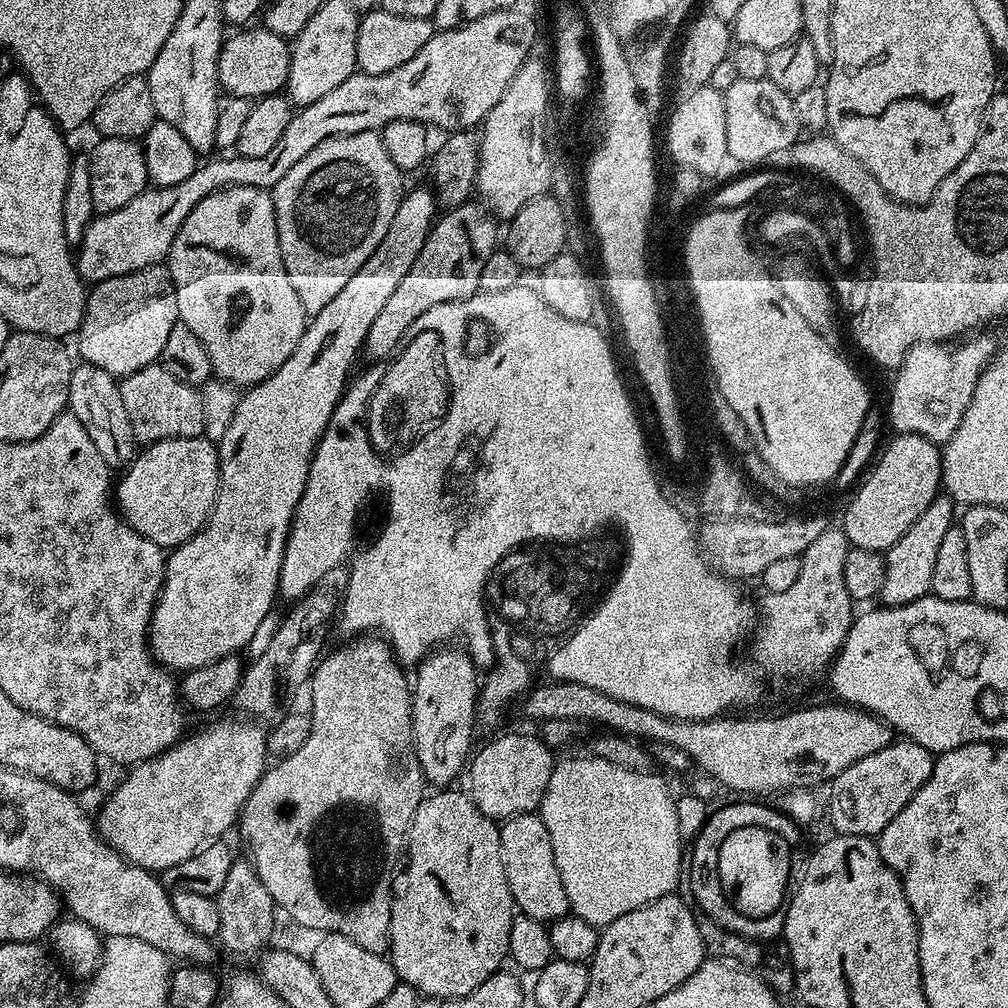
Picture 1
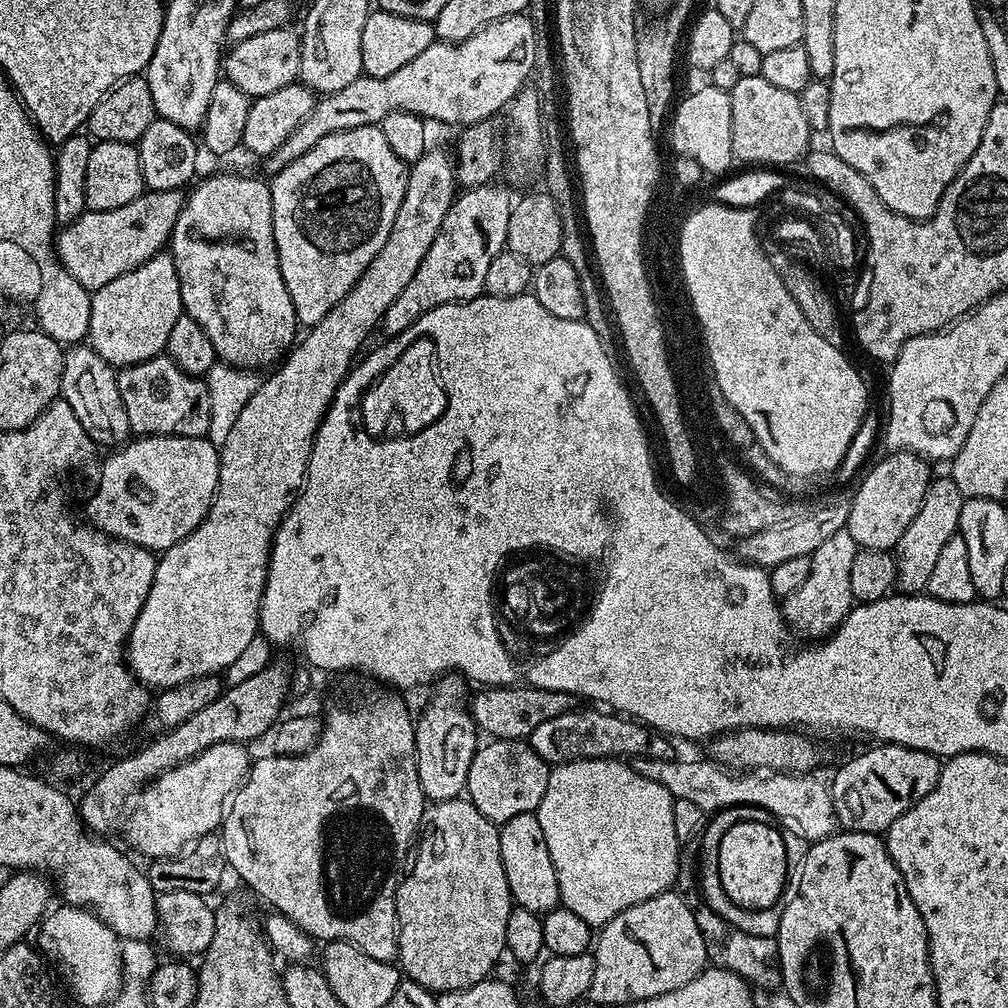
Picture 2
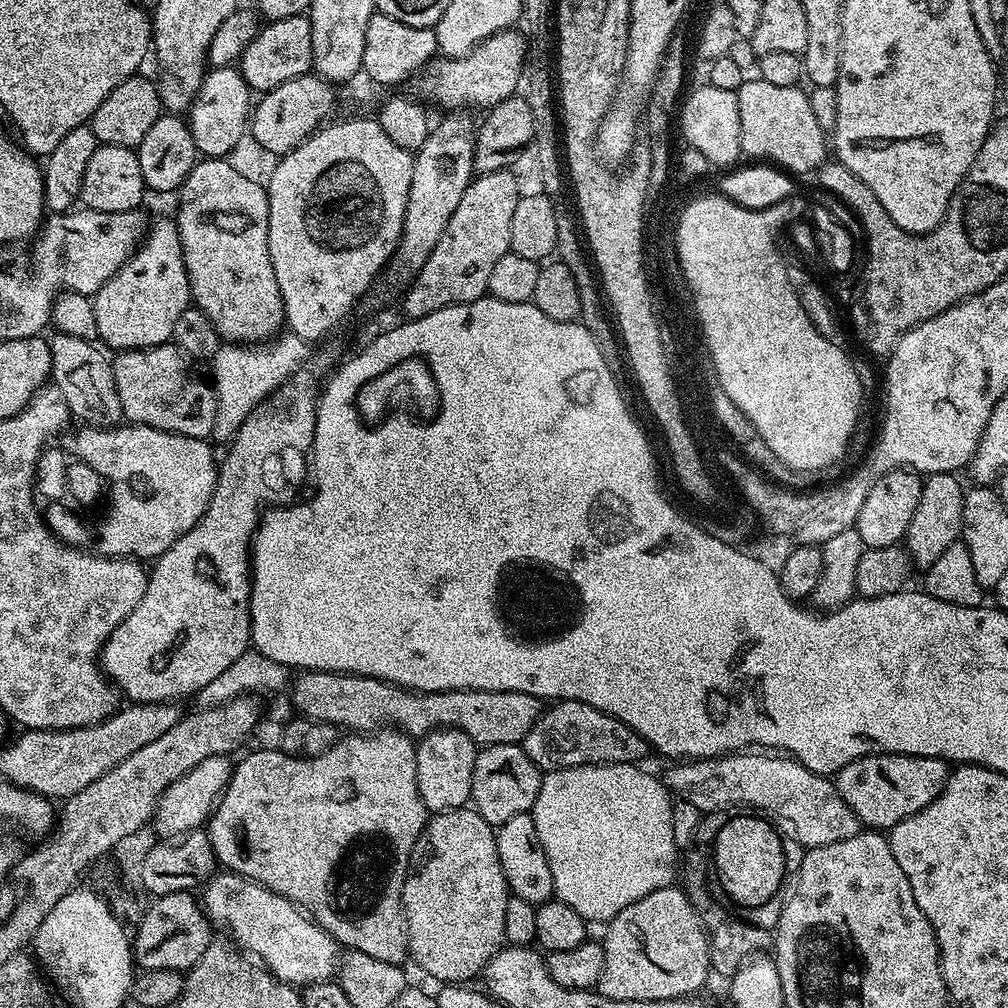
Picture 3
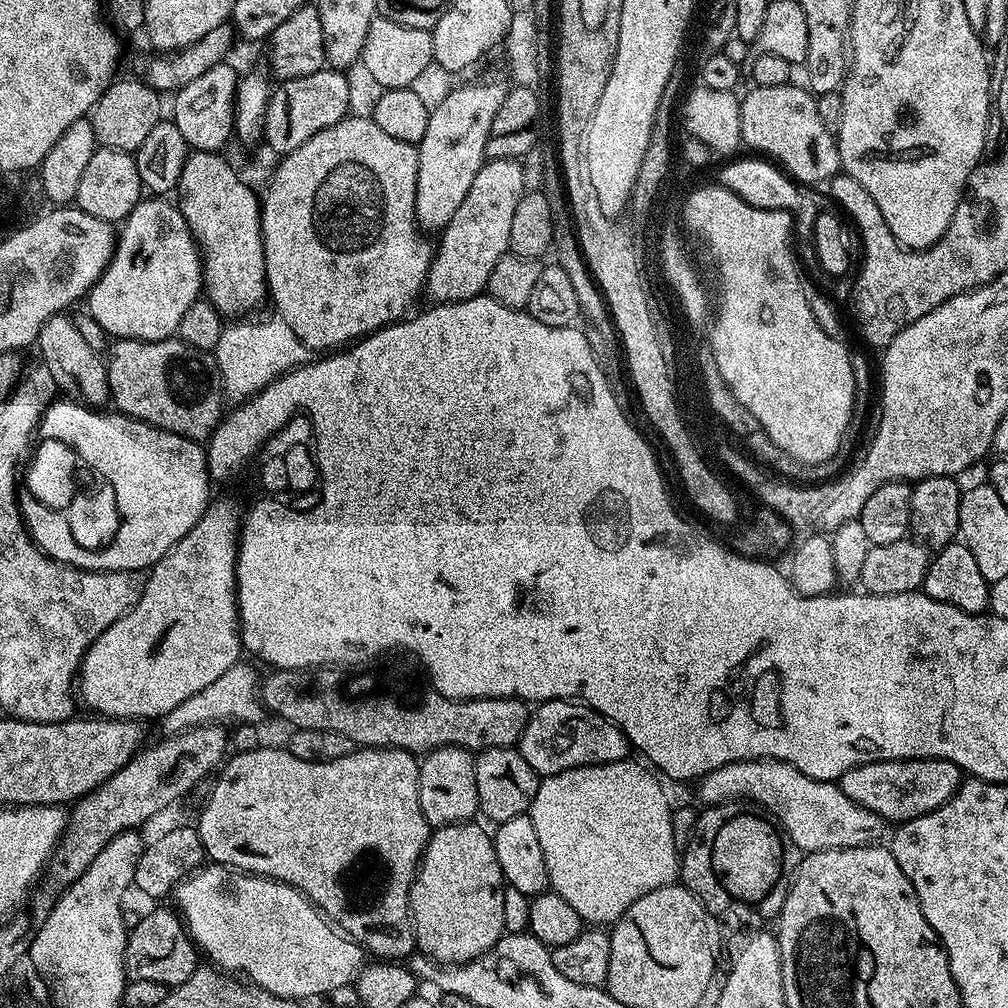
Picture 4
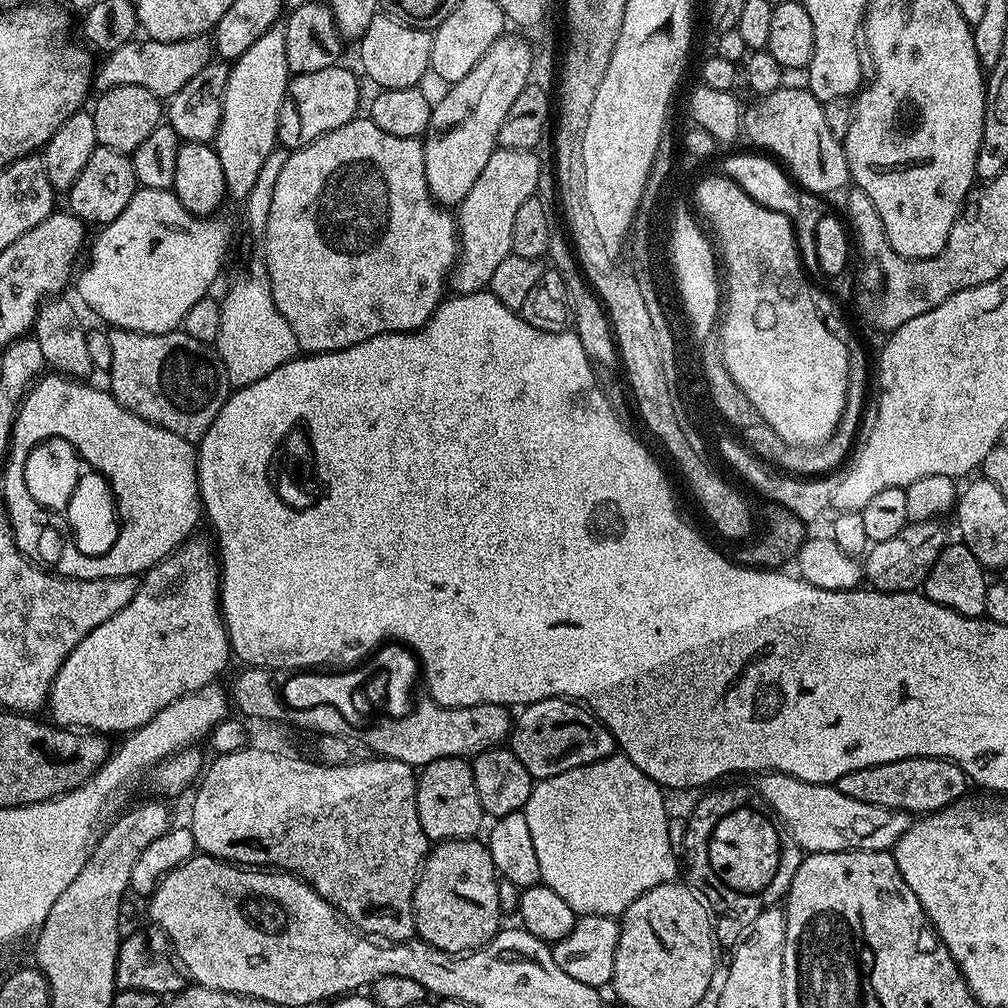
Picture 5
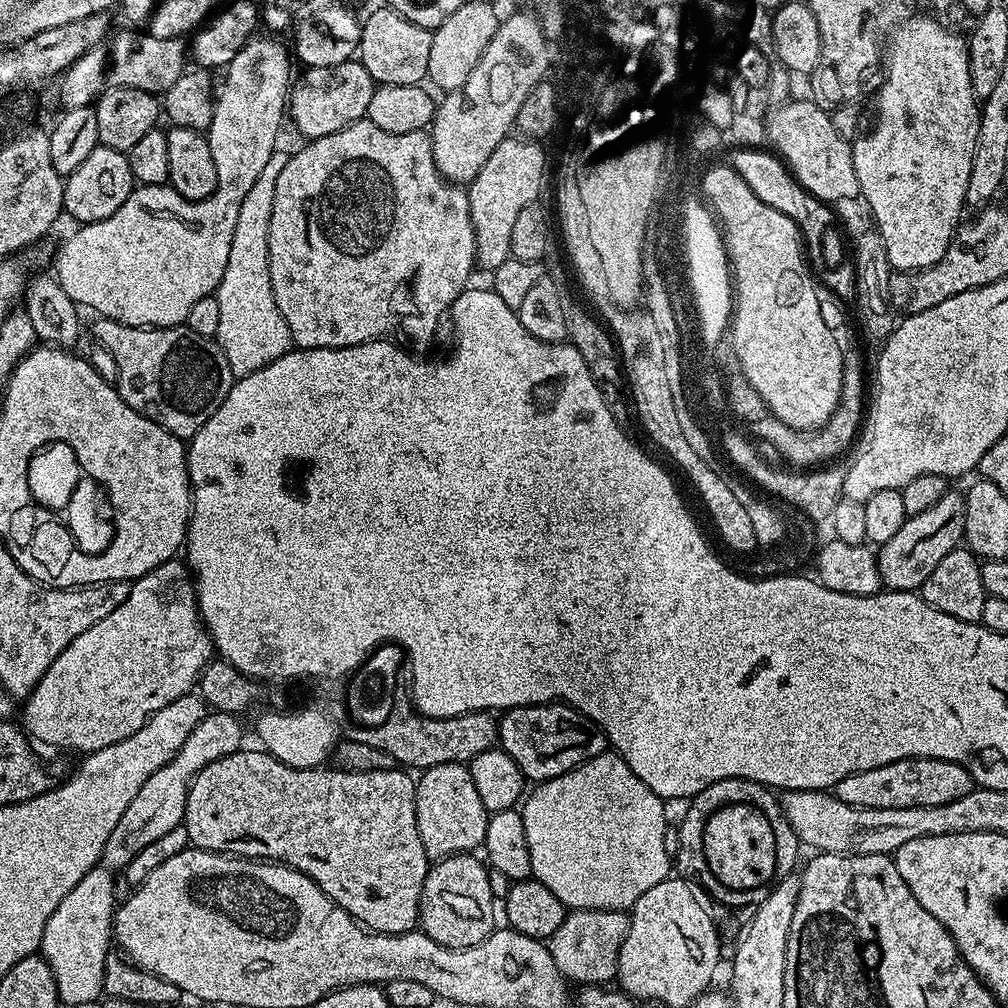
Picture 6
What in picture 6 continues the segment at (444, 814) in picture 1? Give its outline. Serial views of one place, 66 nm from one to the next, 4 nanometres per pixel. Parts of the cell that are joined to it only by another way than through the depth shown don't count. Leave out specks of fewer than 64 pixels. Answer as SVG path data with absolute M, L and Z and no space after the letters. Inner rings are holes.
M476 854L447 856L429 867L420 895L419 927L447 948L469 948L481 944L497 927L498 905L490 894L488 868Z

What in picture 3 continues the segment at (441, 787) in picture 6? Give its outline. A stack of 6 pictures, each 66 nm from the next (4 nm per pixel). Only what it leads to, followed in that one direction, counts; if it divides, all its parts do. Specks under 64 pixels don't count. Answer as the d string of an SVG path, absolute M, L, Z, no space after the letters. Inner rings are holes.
M438 728L419 737L416 745L418 794L429 813L465 807L472 798L472 775L478 746L462 730Z

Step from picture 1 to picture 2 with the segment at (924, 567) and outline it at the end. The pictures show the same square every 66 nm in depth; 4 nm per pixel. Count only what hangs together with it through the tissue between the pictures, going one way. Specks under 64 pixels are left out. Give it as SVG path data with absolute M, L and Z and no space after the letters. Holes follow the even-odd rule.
M937 475L928 483L924 505L918 510L914 522L906 526L906 534L902 534L894 549L896 583L901 593L920 594L927 589L928 579L934 571L940 551L944 549L946 542L950 542L950 538L958 535L965 499L951 475Z

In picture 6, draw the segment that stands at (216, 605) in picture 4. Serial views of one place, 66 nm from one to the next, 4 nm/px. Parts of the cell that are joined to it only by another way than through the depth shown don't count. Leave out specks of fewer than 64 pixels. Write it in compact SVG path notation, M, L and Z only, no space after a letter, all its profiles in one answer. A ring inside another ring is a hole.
M176 558L170 559L162 566L150 570L142 578L131 581L128 597L114 611L106 614L106 618L102 618L102 622L94 622L94 626L90 626L90 630L82 630L82 634L78 634L78 638L74 638L74 642L70 642L70 646L66 646L62 650L62 654L58 654L58 658L54 658L54 662L50 662L50 670L46 670L46 674L42 674L42 678L34 686L34 690L23 701L22 727L33 741L41 740L42 743L49 744L52 748L69 748L72 752L80 752L79 754L97 752L106 746L114 746L114 742L122 742L122 738L130 738L130 734L142 730L144 723L154 714L158 714L158 710L162 710L162 706L170 706L170 702L189 695L197 687L200 672L207 666L208 661L213 659L214 649L208 629L205 628L204 621L200 618L200 607L196 604L196 590L190 569L187 563L180 561L179 564L178 561L179 559Z

